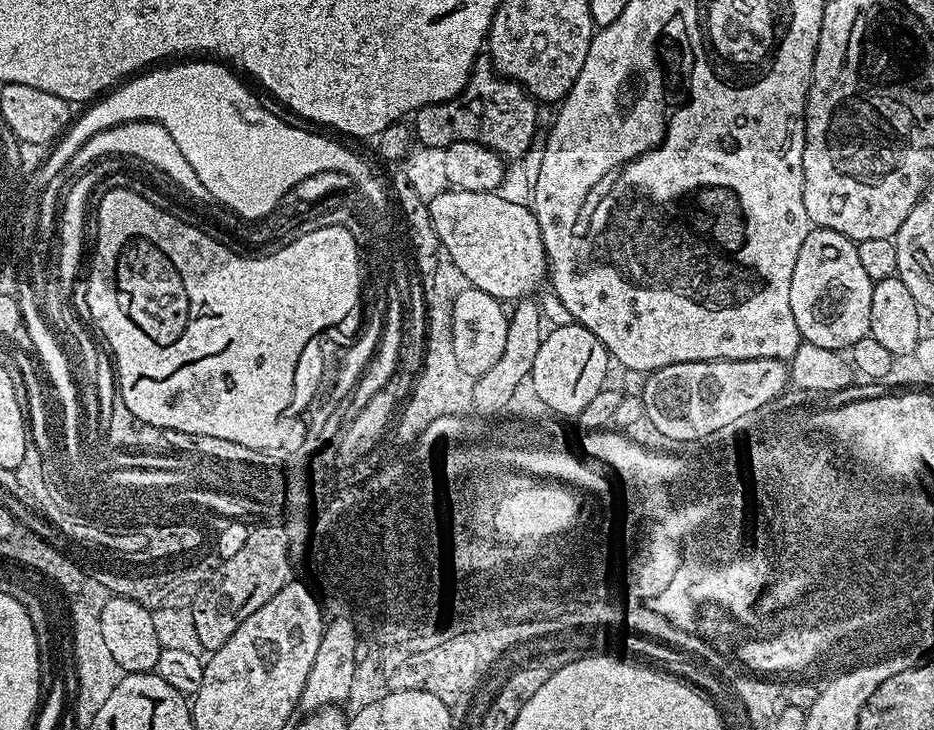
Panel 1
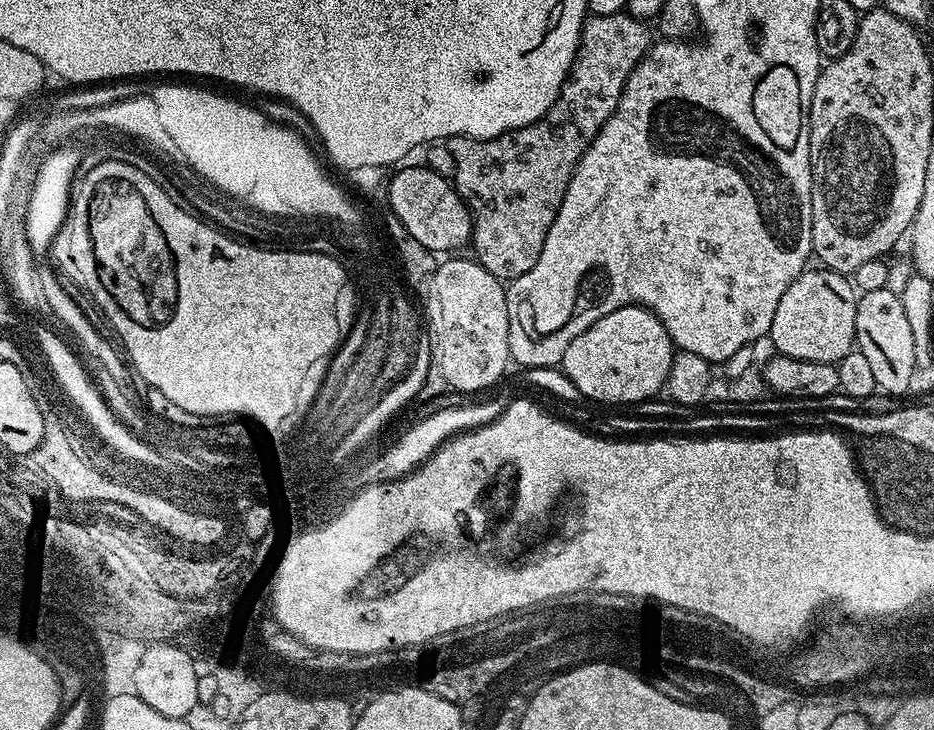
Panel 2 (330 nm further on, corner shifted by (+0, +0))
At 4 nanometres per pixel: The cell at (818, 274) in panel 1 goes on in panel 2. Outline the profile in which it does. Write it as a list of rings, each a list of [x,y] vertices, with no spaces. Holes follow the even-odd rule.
[[[823,266],[805,270],[782,294],[770,333],[770,343],[781,356],[835,364],[853,351],[856,339],[857,293],[847,275],[830,272]]]

